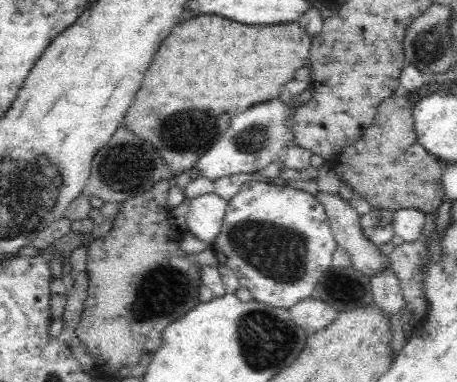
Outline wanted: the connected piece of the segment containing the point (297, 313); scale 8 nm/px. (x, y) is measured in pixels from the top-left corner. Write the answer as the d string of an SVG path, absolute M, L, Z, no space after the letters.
M313 296L301 299L288 310L293 321L301 326L308 335L329 325L339 313L332 305L327 305L321 299L313 299Z

